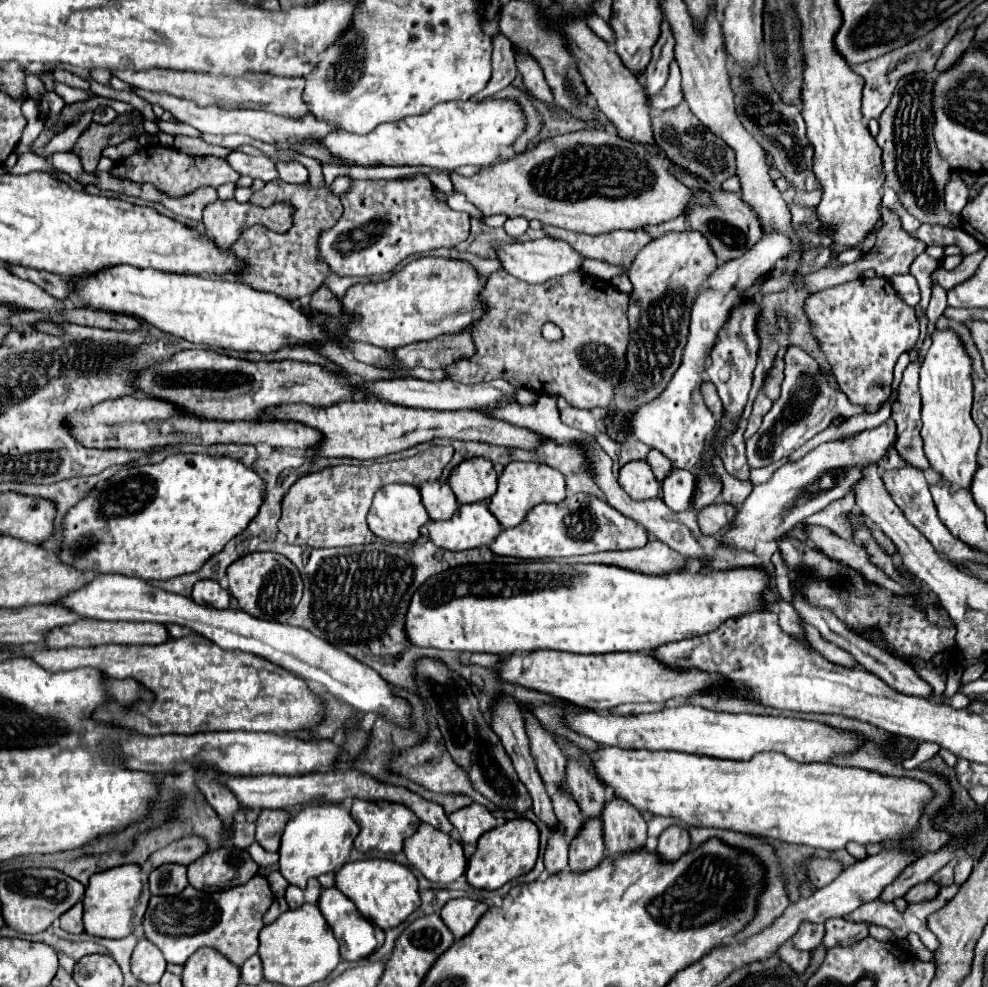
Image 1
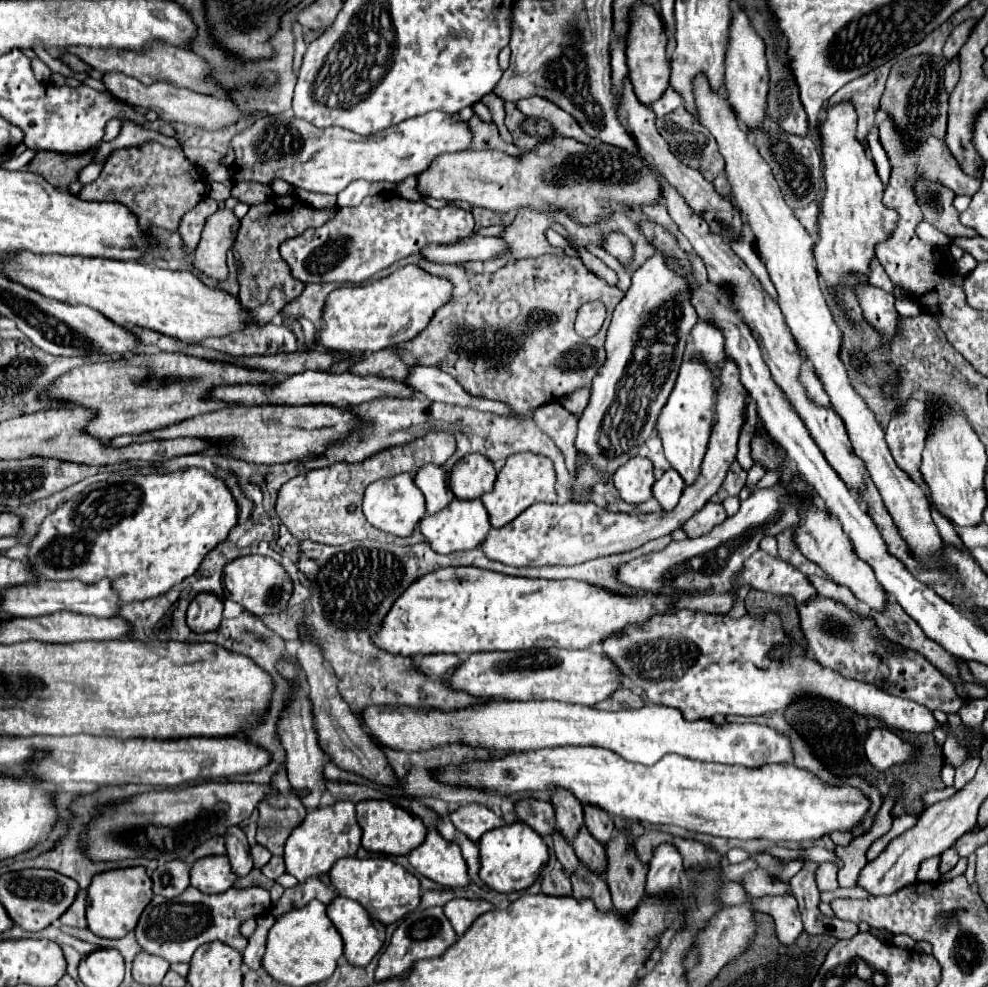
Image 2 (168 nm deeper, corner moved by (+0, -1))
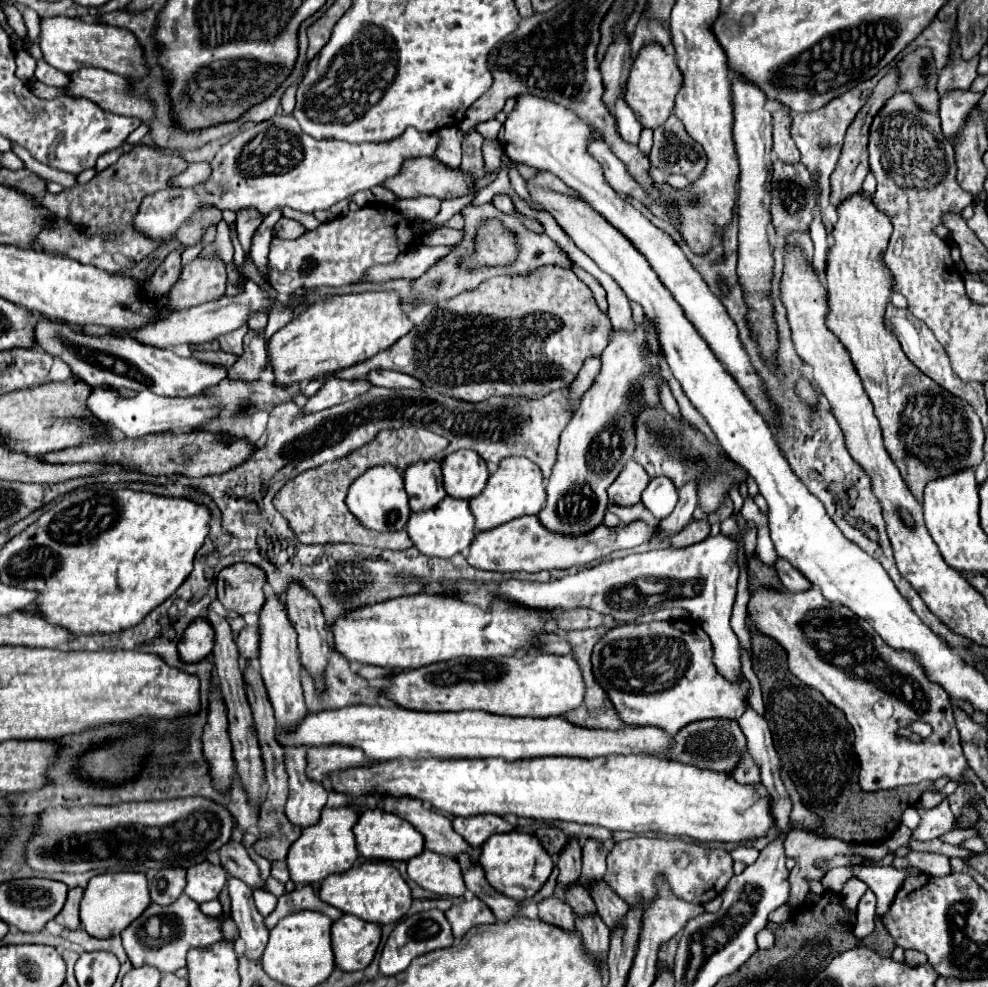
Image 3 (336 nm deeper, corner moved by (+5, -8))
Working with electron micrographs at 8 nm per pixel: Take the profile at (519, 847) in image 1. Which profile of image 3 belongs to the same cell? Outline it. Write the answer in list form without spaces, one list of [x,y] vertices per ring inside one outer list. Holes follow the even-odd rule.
[[[514,830],[508,834],[496,834],[490,840],[486,840],[480,854],[480,866],[486,874],[486,880],[500,894],[514,900],[526,900],[532,898],[544,886],[544,882],[552,874],[554,862],[534,834],[524,834]]]

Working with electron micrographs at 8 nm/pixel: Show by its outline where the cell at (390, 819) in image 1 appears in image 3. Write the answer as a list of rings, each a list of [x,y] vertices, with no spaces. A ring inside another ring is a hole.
[[[368,808],[356,822],[354,826],[354,834],[356,834],[356,848],[364,858],[370,860],[410,860],[416,854],[424,852],[424,836],[412,828],[412,824],[408,824],[406,820],[400,820],[394,814],[388,814],[380,808]]]

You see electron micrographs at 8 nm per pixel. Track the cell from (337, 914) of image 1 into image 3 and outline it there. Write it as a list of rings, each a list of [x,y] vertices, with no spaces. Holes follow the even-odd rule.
[[[344,914],[332,924],[334,960],[340,970],[364,970],[380,944],[380,926]]]

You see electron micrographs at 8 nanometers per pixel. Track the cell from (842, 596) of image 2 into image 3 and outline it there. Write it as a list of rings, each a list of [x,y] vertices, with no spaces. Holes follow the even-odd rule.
[[[776,560],[774,568],[778,572],[778,578],[780,578],[782,586],[788,588],[790,592],[804,592],[804,590],[810,588],[810,582],[796,568],[792,568],[786,560]]]

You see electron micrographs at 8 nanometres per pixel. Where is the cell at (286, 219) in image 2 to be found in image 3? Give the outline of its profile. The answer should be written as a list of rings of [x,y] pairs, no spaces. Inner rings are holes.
[[[248,330],[244,338],[244,354],[230,368],[228,378],[252,382],[260,378],[264,368],[266,368],[266,342],[260,336],[256,336],[252,330]]]

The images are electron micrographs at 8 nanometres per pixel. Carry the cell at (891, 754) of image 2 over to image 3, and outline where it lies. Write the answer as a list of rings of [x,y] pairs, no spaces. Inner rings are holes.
[[[760,586],[748,600],[748,628],[764,636],[772,636],[772,640],[776,640],[786,650],[788,668],[794,672],[794,676],[810,688],[816,688],[830,704],[844,712],[846,720],[854,730],[854,750],[860,760],[862,790],[888,790],[904,784],[920,784],[924,780],[934,782],[938,778],[948,778],[958,784],[966,784],[964,768],[968,764],[960,746],[960,736],[954,724],[948,694],[924,676],[924,670],[920,668],[918,660],[912,658],[912,654],[888,648],[884,640],[880,640],[880,636],[872,632],[872,626],[866,620],[858,618],[852,610],[844,608],[842,604],[828,602],[816,588],[792,594],[788,590]],[[884,666],[894,666],[900,676],[890,682],[884,676]],[[918,720],[930,724],[934,730],[930,738],[922,740],[922,744],[896,736],[898,728],[908,728],[912,722]]]

